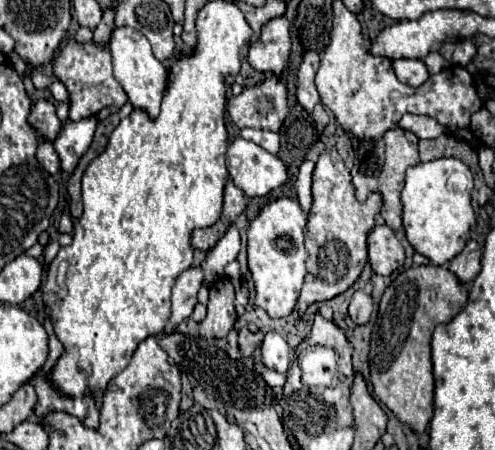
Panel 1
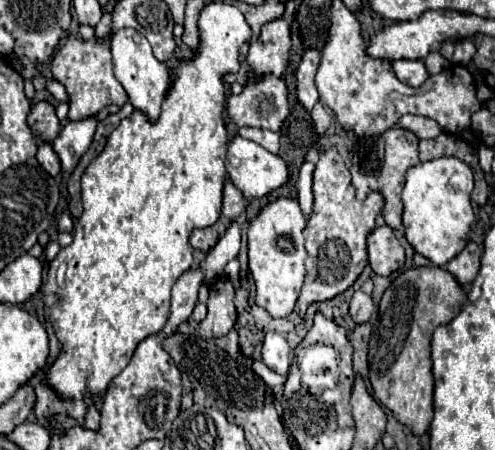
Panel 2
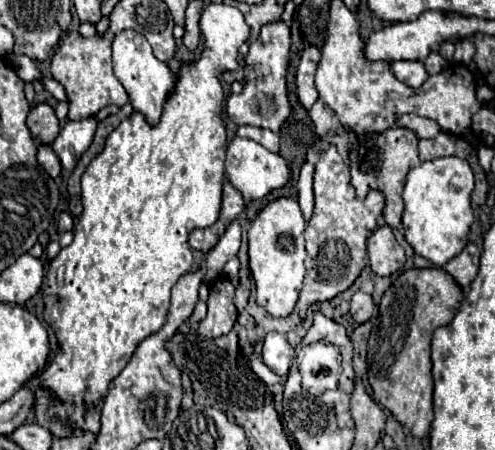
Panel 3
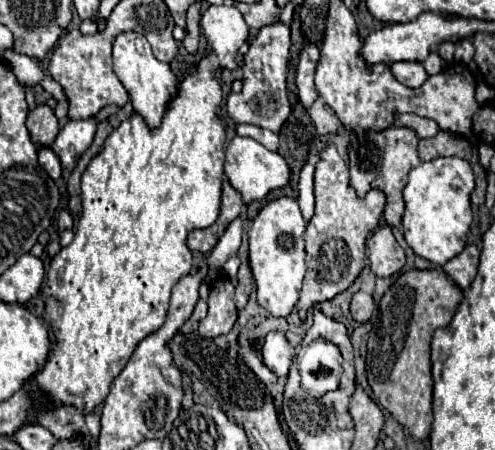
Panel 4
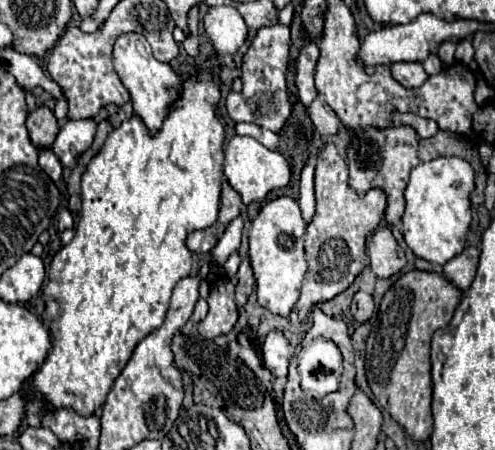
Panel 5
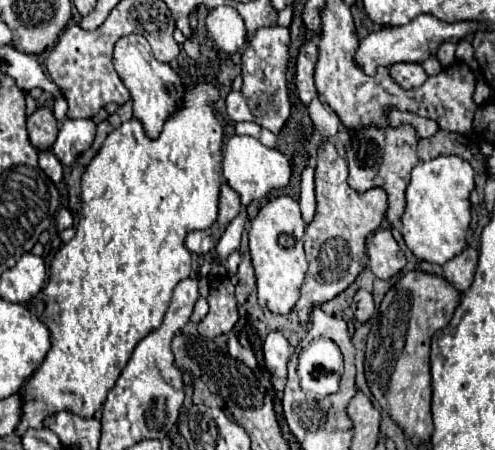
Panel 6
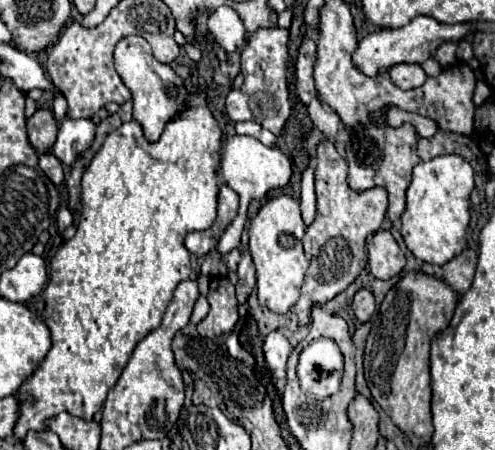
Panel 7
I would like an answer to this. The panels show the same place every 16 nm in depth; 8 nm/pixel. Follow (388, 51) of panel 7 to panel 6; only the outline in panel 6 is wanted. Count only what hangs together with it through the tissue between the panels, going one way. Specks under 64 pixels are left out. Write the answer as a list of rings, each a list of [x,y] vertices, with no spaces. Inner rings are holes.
[[[420,14],[416,16],[410,24],[406,26],[400,26],[400,28],[382,28],[378,32],[372,32],[368,34],[356,54],[354,54],[354,62],[368,74],[368,76],[374,76],[378,68],[390,68],[394,64],[400,64],[400,62],[418,62],[422,64],[426,58],[430,58],[436,48],[442,44],[442,42],[460,42],[462,38],[466,38],[470,32],[476,30],[476,24],[474,22],[456,22],[456,24],[446,24],[446,22],[440,22],[436,20],[434,16],[428,16],[428,14]]]

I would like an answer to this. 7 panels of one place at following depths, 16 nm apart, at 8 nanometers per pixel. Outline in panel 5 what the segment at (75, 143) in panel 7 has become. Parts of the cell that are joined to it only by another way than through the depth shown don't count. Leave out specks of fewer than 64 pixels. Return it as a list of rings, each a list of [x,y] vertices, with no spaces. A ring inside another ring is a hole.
[[[66,120],[58,132],[52,152],[58,156],[62,166],[74,168],[78,156],[92,146],[96,134],[94,120]]]

